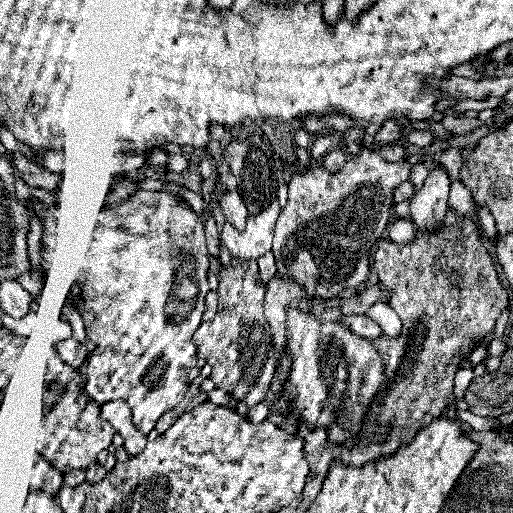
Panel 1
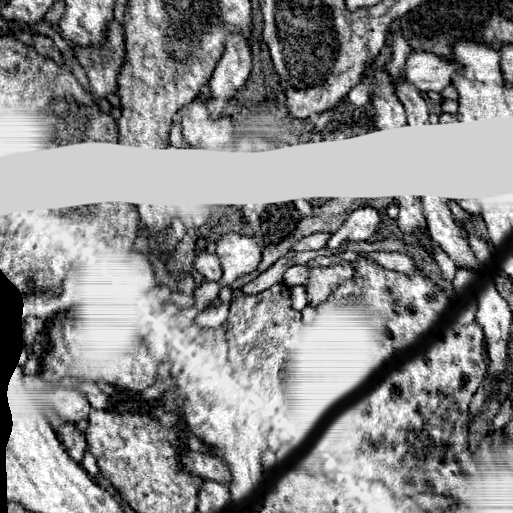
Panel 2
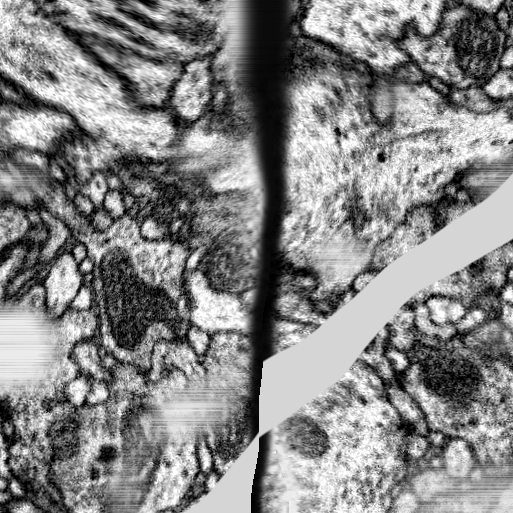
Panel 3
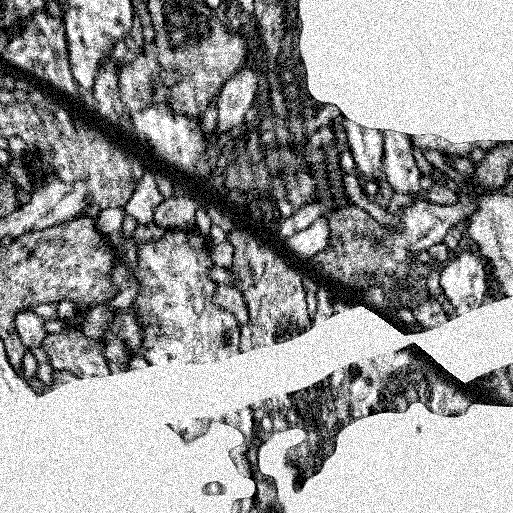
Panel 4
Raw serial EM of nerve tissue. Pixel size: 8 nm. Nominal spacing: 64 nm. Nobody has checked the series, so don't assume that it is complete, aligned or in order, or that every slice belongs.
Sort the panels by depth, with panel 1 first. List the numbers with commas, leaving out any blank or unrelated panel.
1, 3, 4, 2

